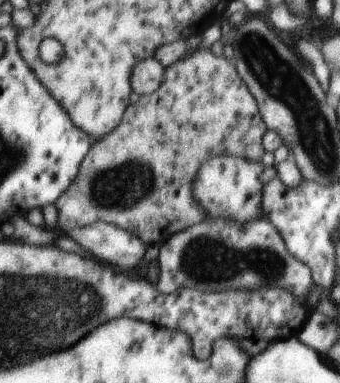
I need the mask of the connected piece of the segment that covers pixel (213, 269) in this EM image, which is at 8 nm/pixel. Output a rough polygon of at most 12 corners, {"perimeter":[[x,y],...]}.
{"perimeter":[[222,216],[164,242],[157,284],[287,288],[310,268],[264,218]]}

